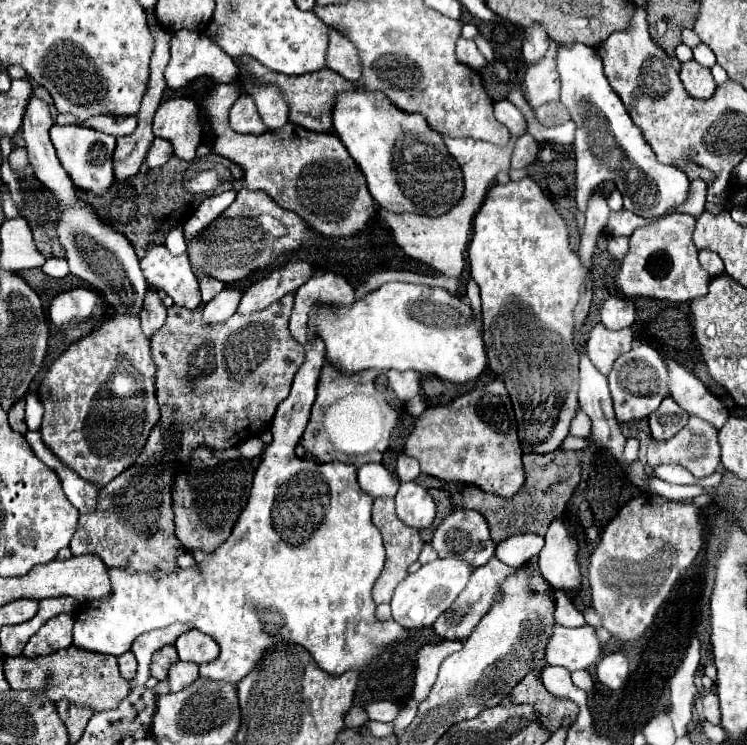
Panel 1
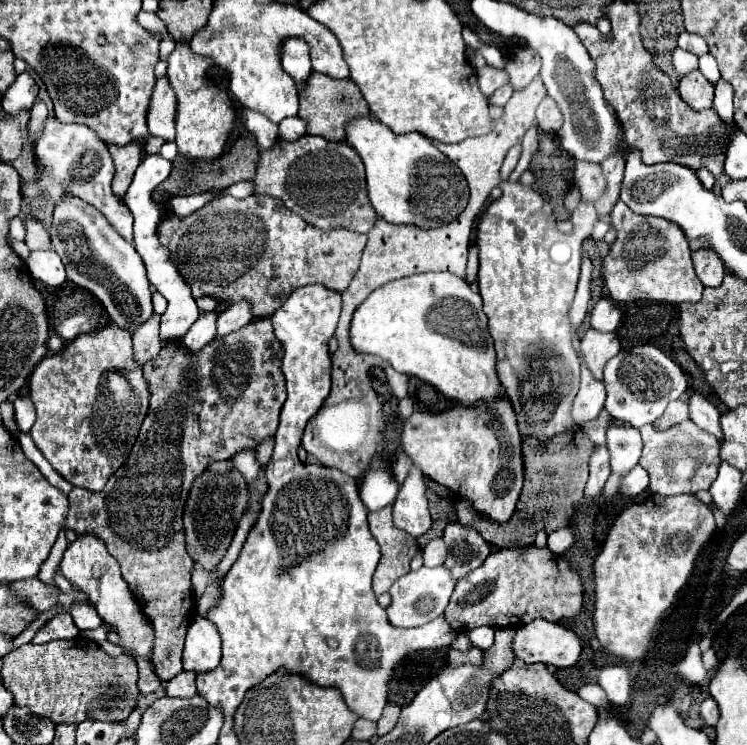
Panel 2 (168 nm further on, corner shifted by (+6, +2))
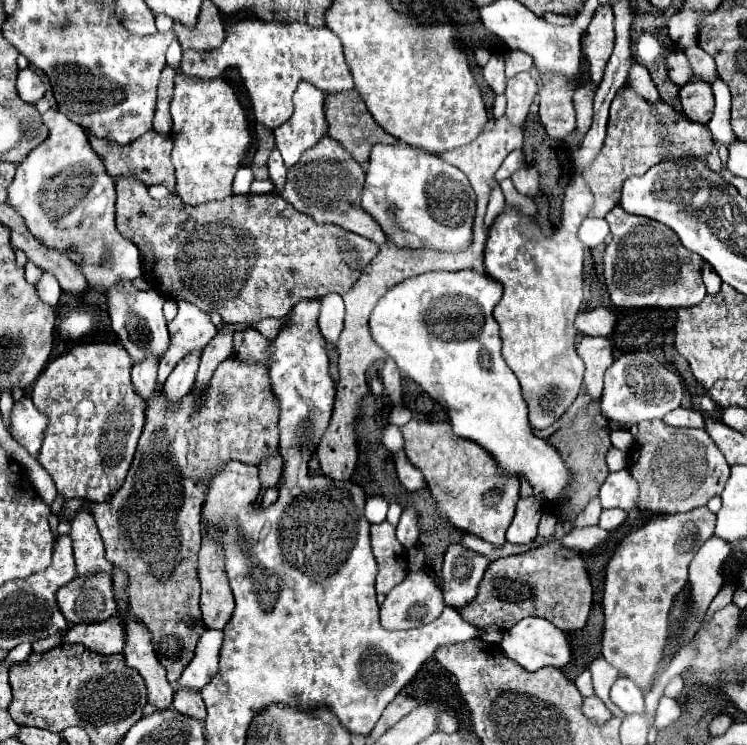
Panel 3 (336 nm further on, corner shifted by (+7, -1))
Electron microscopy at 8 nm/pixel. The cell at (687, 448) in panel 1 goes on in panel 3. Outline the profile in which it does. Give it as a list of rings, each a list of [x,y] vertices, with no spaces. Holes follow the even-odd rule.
[[[660,419],[642,421],[638,425],[636,447],[628,453],[628,467],[640,487],[638,509],[658,515],[684,513],[706,505],[724,491],[730,473],[730,465],[704,429],[668,427]]]

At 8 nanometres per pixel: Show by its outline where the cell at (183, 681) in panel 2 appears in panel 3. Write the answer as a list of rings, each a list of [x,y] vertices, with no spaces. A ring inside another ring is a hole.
[[[178,689],[174,693],[174,703],[172,707],[178,711],[178,713],[184,713],[192,719],[198,719],[198,721],[204,721],[206,717],[206,705],[200,697],[198,691],[190,691],[190,689]]]

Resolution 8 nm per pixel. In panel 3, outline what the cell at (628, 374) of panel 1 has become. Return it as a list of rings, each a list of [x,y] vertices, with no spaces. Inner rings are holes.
[[[634,351],[622,355],[604,375],[604,393],[602,393],[602,411],[608,419],[618,421],[624,427],[646,419],[662,419],[668,411],[680,407],[682,401],[682,381],[676,373],[660,365],[650,353]]]

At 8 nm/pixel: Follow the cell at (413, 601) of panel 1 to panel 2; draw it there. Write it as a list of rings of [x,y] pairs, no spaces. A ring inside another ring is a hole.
[[[421,566],[419,570],[411,570],[389,588],[389,594],[391,594],[391,604],[387,606],[389,622],[393,626],[413,628],[413,626],[423,626],[429,620],[435,620],[445,612],[445,606],[449,604],[449,596],[453,588],[455,588],[453,576],[445,566],[437,566],[437,568]]]

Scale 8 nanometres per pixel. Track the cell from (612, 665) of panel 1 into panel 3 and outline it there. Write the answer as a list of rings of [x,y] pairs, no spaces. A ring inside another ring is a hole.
[[[618,677],[616,679],[616,683],[610,689],[610,699],[626,715],[630,715],[630,713],[642,715],[644,713],[644,697],[642,697],[642,691],[628,677]]]

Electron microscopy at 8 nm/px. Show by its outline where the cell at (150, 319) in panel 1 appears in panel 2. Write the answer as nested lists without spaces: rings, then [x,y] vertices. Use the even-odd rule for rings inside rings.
[[[153,314],[149,322],[143,322],[133,332],[133,350],[137,364],[145,364],[147,360],[155,358],[161,350],[161,338],[159,338],[159,314]]]

